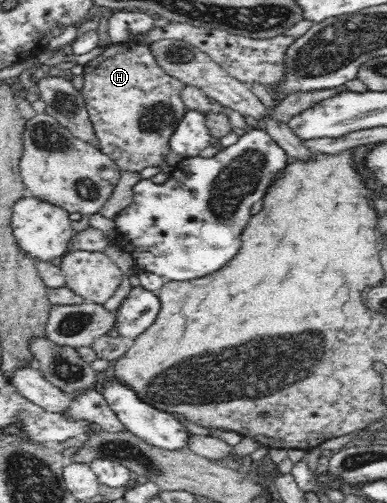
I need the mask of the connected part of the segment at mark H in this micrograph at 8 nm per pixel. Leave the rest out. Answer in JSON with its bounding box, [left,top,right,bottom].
[79,41,187,174]

